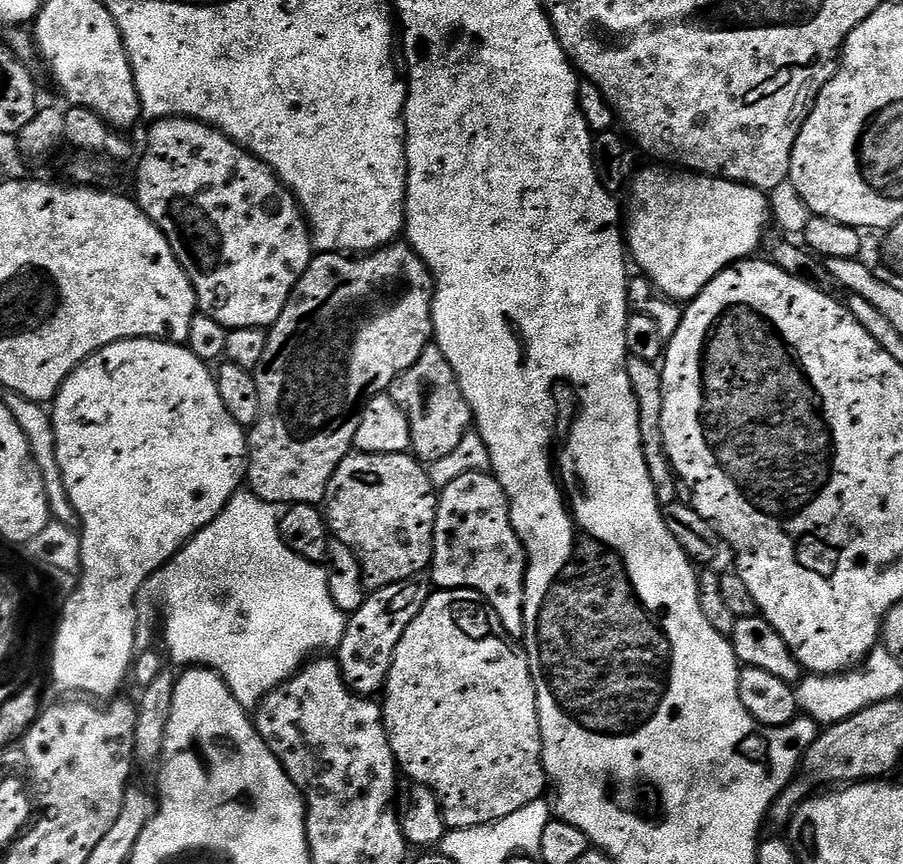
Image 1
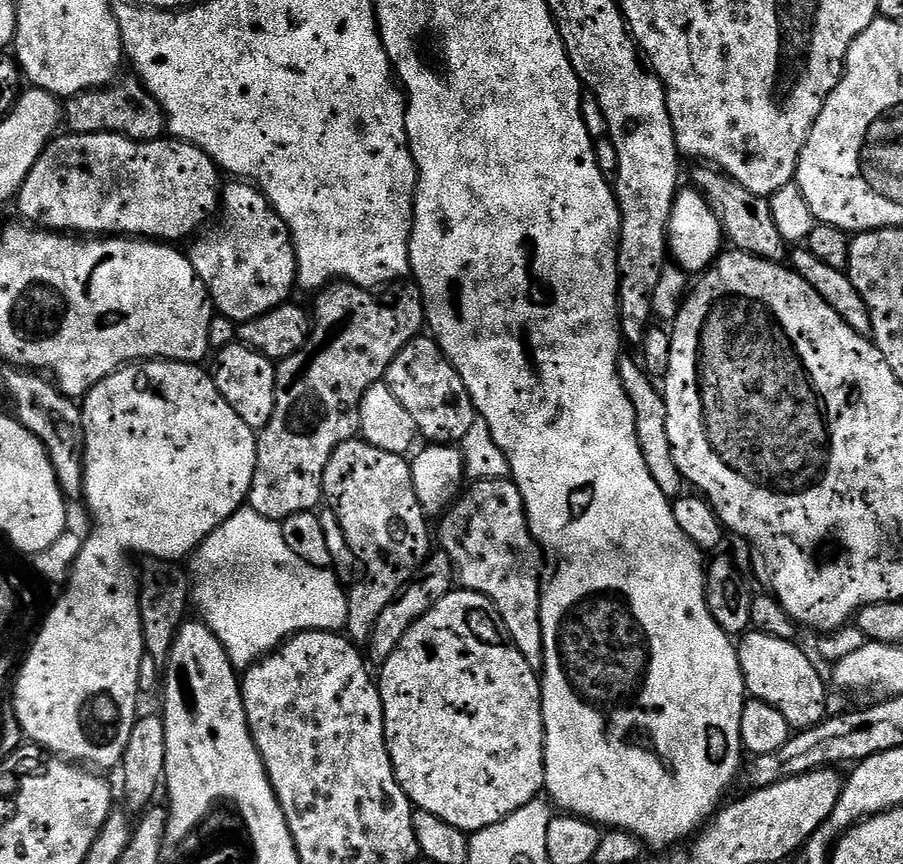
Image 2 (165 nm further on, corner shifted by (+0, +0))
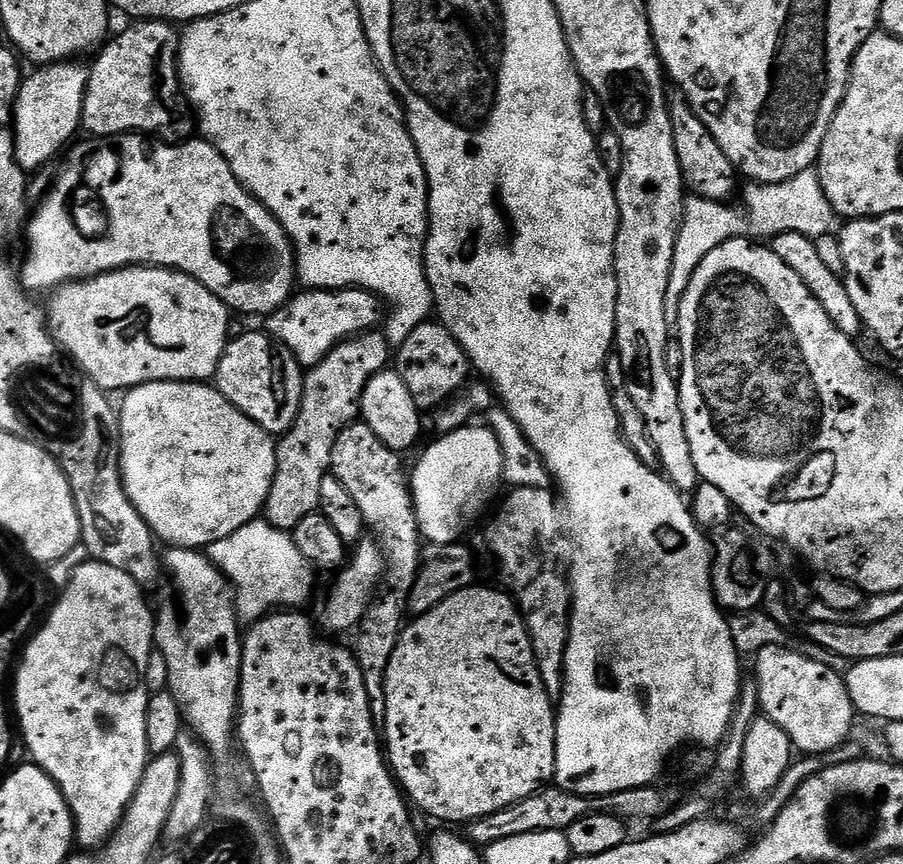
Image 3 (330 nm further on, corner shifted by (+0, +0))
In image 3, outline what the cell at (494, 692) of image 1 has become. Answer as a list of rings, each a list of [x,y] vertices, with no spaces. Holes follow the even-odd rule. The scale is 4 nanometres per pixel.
[[[471,586],[450,594],[450,598],[446,598],[426,614],[415,617],[411,622],[412,625],[408,624],[401,631],[390,658],[389,668],[386,670],[386,718],[382,729],[382,736],[386,741],[386,759],[407,799],[413,805],[416,803],[422,811],[429,812],[436,820],[453,820],[454,823],[463,825],[486,814],[494,814],[545,787],[556,775],[554,700],[548,695],[542,682],[542,674],[538,674],[532,643],[516,601],[507,591],[499,592],[496,588]]]

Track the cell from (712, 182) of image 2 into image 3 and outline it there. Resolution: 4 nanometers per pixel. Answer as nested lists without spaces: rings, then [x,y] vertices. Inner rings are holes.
[[[674,88],[668,92],[668,113],[670,114],[671,134],[674,135],[675,154],[678,155],[685,187],[695,196],[725,203],[729,201],[735,188],[736,171],[733,164],[723,154],[718,142],[706,130],[705,124],[694,114],[685,94]]]

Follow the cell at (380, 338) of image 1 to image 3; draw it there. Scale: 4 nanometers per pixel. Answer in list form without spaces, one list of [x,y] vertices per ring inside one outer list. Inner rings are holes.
[[[369,330],[343,340],[330,350],[330,354],[326,354],[326,358],[322,358],[322,362],[305,371],[304,389],[296,421],[288,432],[283,433],[276,440],[276,473],[262,513],[267,523],[273,524],[275,528],[291,530],[294,526],[298,526],[298,522],[302,522],[302,518],[319,509],[322,482],[324,477],[329,475],[332,467],[332,451],[337,440],[340,439],[340,431],[350,424],[357,423],[360,416],[360,399],[365,386],[374,374],[385,371],[389,364],[390,348],[388,352],[388,344],[384,341],[383,334],[380,330]]]

